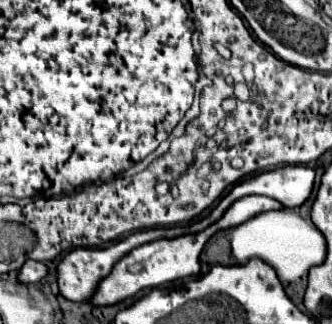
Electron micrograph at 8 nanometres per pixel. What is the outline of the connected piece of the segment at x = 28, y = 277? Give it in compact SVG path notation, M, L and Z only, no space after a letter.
M27 260L19 272L19 280L29 284L29 282L41 282L47 276L47 266L45 262L37 262L37 260Z

